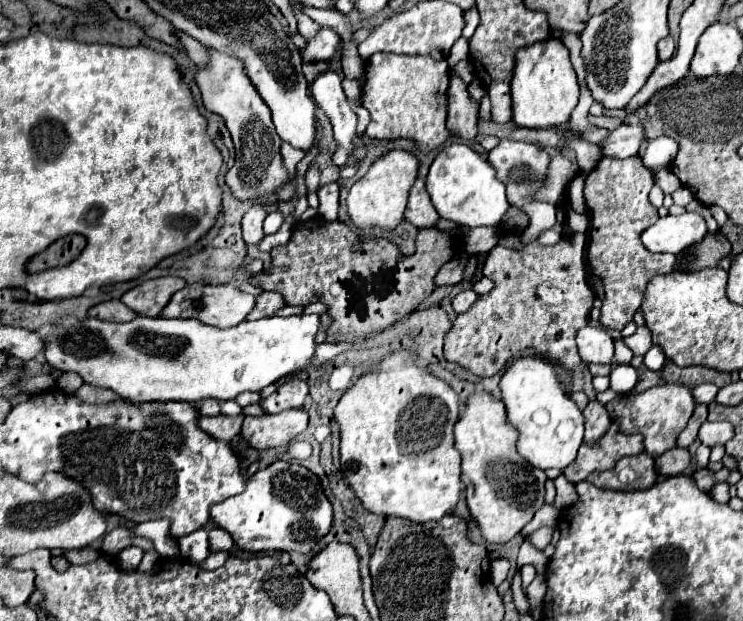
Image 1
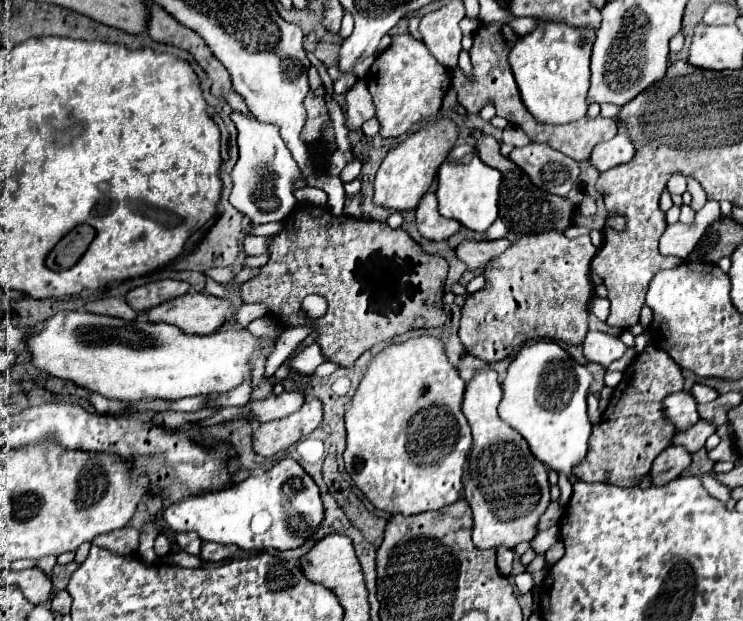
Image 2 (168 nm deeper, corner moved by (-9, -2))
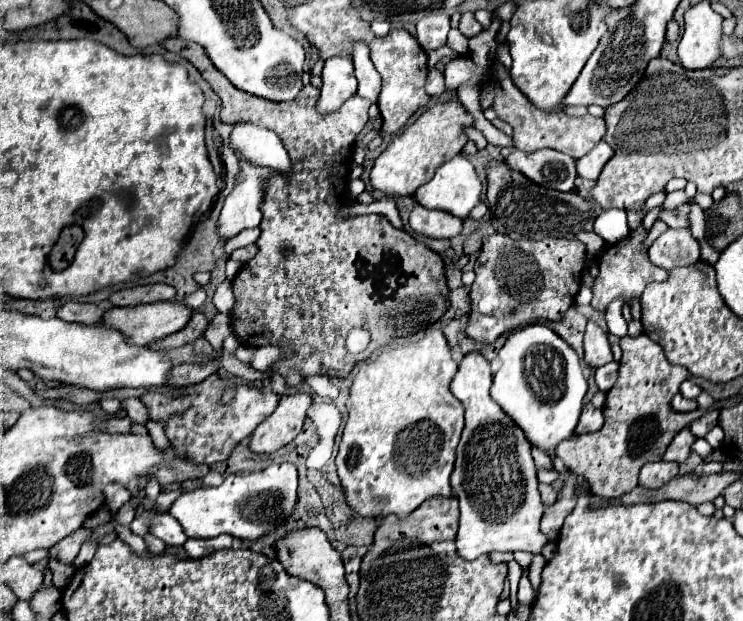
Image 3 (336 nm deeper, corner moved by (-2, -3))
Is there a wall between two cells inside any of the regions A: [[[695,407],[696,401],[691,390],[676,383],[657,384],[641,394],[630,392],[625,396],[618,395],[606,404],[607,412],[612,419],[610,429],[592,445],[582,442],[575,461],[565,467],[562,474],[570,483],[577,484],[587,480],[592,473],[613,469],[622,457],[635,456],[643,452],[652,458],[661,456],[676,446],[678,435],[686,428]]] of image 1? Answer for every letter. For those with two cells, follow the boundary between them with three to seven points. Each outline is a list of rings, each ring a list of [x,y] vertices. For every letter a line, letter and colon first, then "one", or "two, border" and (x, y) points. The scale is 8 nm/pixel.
A: two, border (612, 420), (615, 419), (620, 428), (626, 433), (637, 433), (643, 440), (645, 451)

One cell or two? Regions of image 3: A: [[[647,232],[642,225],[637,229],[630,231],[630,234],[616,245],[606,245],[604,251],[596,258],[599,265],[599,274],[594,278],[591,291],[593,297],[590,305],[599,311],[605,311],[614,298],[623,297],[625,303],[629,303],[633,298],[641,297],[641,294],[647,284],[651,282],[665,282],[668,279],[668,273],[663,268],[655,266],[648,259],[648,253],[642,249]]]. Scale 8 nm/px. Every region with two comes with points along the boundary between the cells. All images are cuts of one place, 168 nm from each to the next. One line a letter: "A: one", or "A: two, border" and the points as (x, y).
A: one

